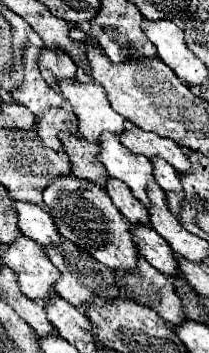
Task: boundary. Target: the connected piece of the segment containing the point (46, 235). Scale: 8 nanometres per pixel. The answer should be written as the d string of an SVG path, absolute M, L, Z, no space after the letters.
M16 202L18 210L18 228L24 236L32 238L40 246L58 248L62 244L62 236L54 224L54 218L44 212L42 208L28 204L28 202Z

